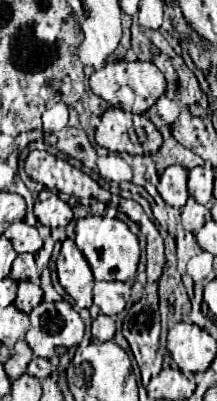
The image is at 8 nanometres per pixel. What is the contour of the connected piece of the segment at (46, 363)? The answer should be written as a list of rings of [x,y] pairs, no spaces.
[[[34,356],[34,358],[30,360],[30,364],[28,364],[28,374],[30,374],[30,376],[36,376],[36,378],[40,378],[40,380],[48,378],[48,376],[56,370],[57,368],[50,364],[50,360],[40,358],[40,356]]]

